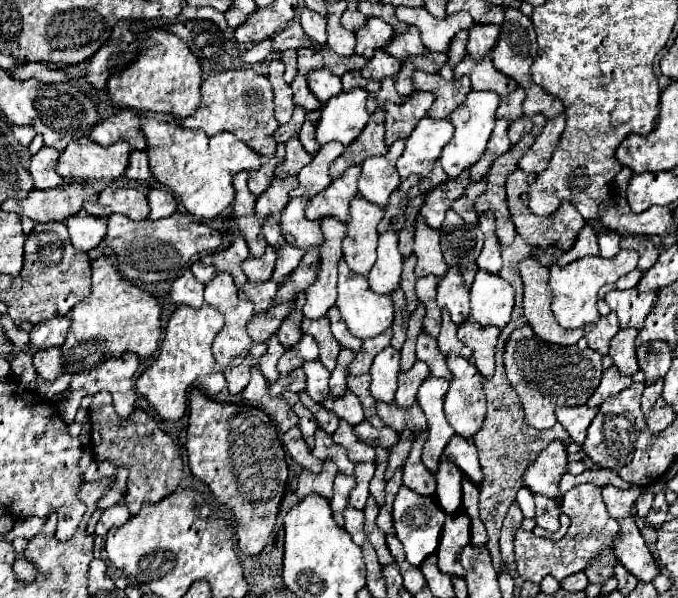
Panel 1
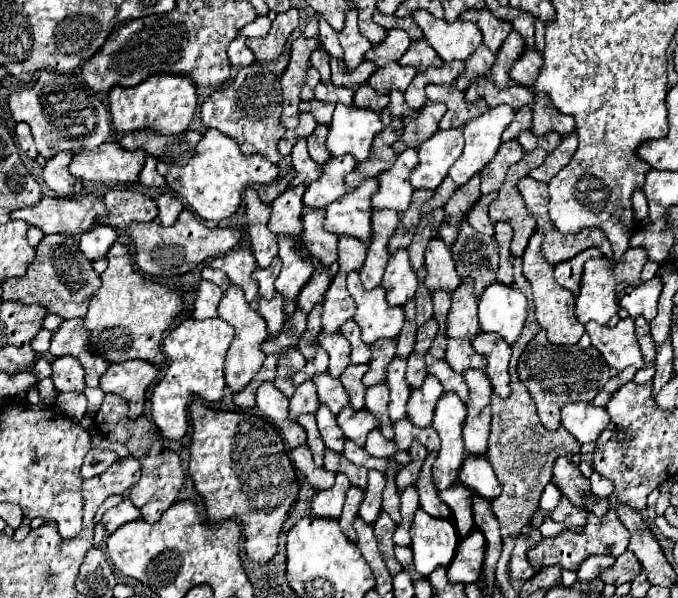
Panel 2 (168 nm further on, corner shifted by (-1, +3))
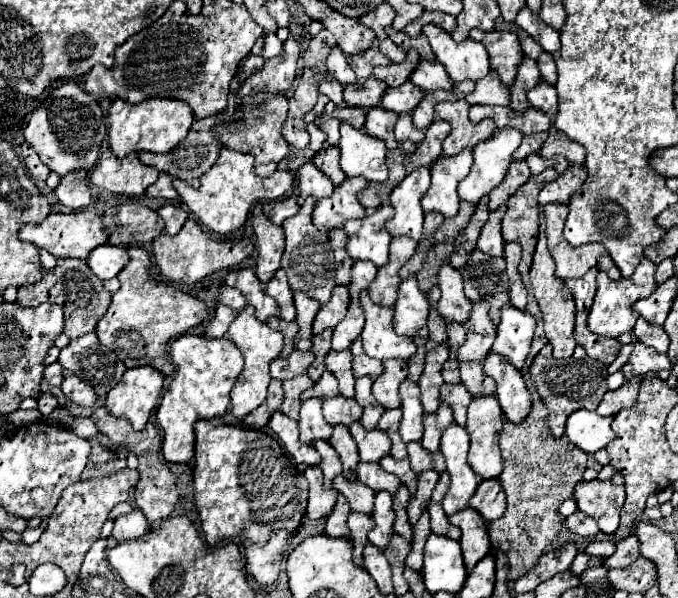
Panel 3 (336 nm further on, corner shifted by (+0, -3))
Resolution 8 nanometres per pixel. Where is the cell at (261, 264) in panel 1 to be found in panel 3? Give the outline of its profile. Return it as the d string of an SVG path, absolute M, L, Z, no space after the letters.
M282 269L276 271L276 275L264 285L264 293L274 297L278 307L280 307L280 317L284 321L294 321L294 303L292 303L292 289L288 285L288 279L286 279L286 273Z

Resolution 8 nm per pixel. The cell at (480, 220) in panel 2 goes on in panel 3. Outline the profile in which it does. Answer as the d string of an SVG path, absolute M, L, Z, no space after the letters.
M504 205L498 207L496 211L490 211L490 217L484 223L480 237L478 237L478 249L494 257L502 257L502 251L504 251L504 239L500 233L500 221L502 221L504 211L506 211Z

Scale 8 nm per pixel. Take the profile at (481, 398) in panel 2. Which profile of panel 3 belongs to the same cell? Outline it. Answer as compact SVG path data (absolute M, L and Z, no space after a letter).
M478 395L468 405L468 463L482 479L496 479L502 471L502 457L498 449L502 421L502 409L494 395Z

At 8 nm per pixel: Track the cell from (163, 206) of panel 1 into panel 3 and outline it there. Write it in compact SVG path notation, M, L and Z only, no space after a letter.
M172 203L162 205L162 207L158 209L158 215L164 219L164 223L166 223L164 233L168 233L168 235L176 235L176 233L182 229L184 221L188 219L186 209L180 207L180 205L172 205Z

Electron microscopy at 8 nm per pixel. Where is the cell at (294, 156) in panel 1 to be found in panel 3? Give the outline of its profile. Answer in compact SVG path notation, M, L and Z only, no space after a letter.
M306 161L298 169L298 187L302 199L308 195L312 195L314 199L322 199L334 191L334 183L320 169L316 169L312 161Z

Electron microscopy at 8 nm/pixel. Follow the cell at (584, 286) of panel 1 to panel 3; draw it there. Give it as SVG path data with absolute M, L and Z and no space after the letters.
M642 259L634 271L634 275L630 279L620 279L620 281L612 281L606 273L598 271L598 289L596 289L596 295L594 295L594 303L590 307L590 313L588 313L588 329L592 333L598 333L598 335L606 335L606 337L618 337L622 333L628 333L632 331L636 319L638 319L638 313L634 313L630 307L634 301L650 295L656 287L656 281L654 281L654 263L650 259Z

